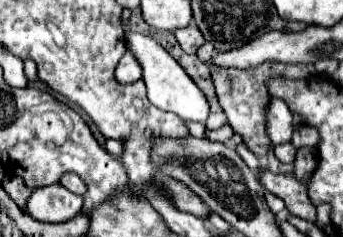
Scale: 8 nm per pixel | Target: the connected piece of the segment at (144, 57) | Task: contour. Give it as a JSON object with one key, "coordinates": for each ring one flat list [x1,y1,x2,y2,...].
{"coordinates":[[129,31,125,35,125,39,127,39,127,47,137,55,137,61,143,67,143,81,147,85,147,99,155,107,179,115,183,121,205,123,207,117,209,117,209,103,207,103,203,91,185,73,185,69,155,39,151,39,149,35]]}

